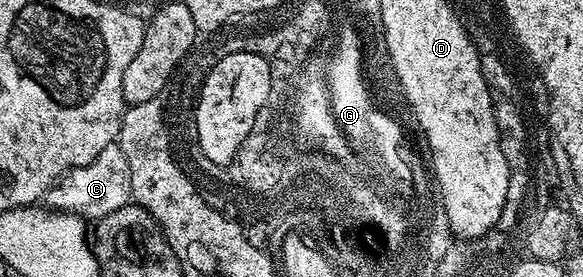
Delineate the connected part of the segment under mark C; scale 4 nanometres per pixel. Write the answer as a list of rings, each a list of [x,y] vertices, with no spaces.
[[[119,144],[108,145],[106,151],[102,151],[102,155],[98,155],[98,159],[77,169],[69,169],[48,190],[46,201],[53,210],[75,213],[76,216],[85,219],[99,219],[110,215],[110,211],[118,211],[118,207],[126,207],[130,204],[132,201],[130,163],[124,152],[121,151]]]

